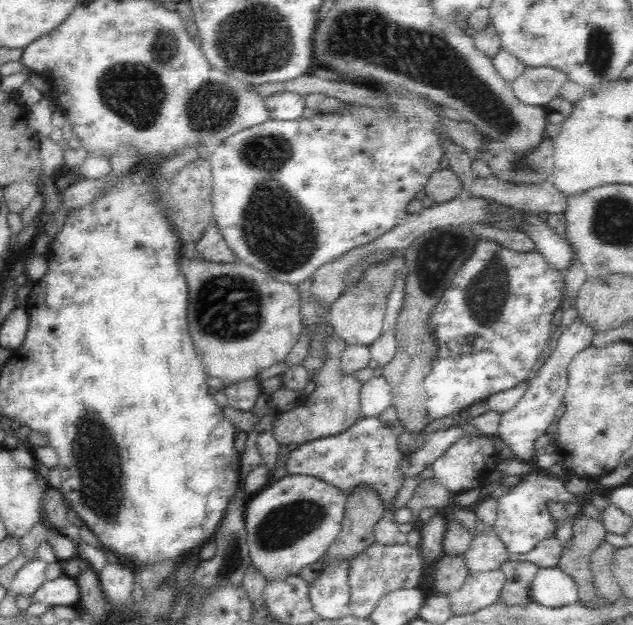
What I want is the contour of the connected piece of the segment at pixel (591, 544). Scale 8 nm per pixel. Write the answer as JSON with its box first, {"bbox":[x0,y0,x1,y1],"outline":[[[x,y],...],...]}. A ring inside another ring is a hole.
{"bbox":[558,513,614,609],"outline":[[[582,513],[574,517],[572,523],[573,539],[568,545],[562,546],[558,566],[574,579],[577,586],[577,603],[592,609],[613,606],[614,603],[599,597],[589,565],[590,555],[605,541],[607,530],[603,523],[598,523]]]}

